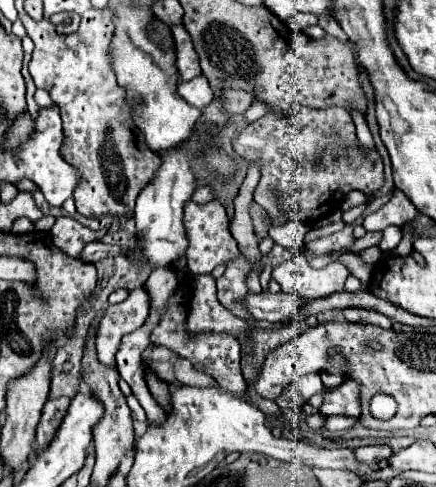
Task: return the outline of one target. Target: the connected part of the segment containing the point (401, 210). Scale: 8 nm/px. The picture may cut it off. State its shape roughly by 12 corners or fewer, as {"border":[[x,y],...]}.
{"border":[[394,187],[389,202],[368,215],[366,231],[408,225],[418,211]]}

